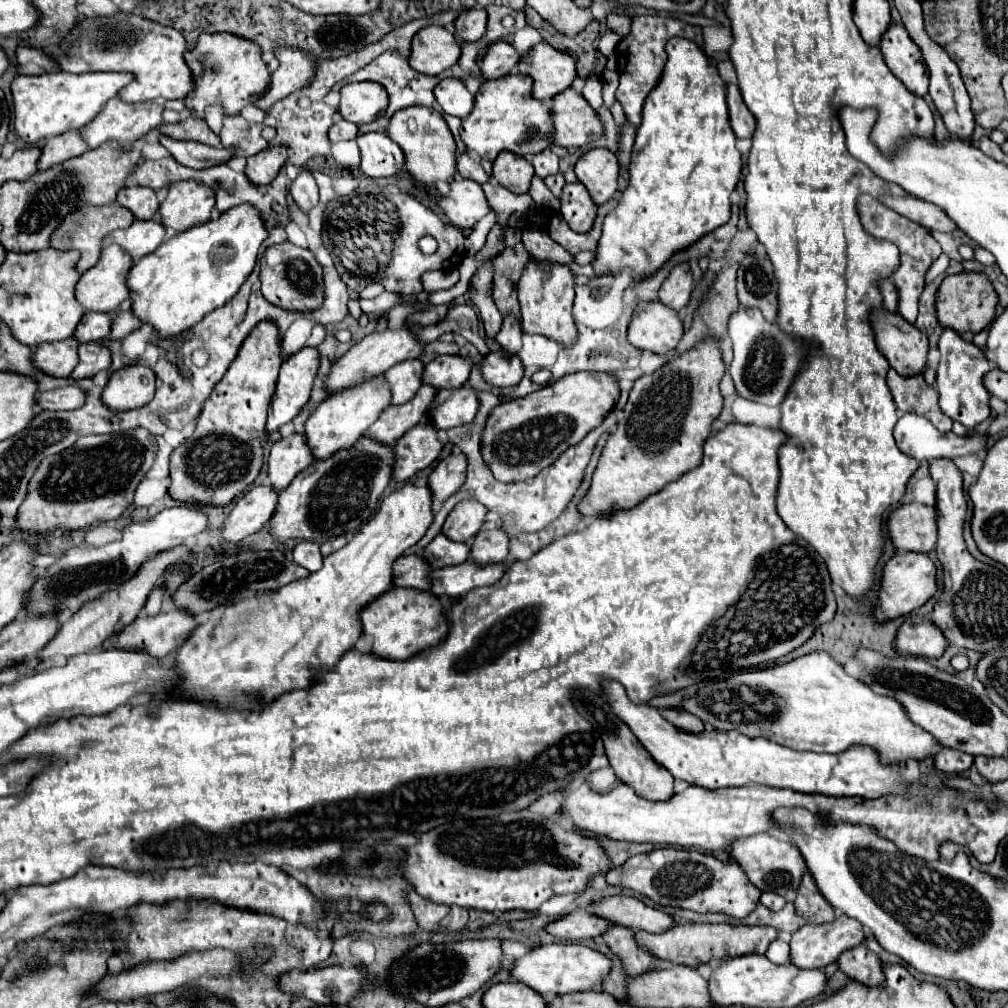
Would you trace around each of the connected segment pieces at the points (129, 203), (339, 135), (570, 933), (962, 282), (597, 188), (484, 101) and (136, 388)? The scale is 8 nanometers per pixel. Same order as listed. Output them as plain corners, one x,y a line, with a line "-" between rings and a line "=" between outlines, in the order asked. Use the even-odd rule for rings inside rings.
130,185
118,191
116,199
122,207
130,209
136,219
152,219
158,211
158,197
156,191
150,191
150,187
138,187
=
338,121
332,125
330,129
330,141
336,143
336,141
348,141
348,139
356,139
358,137
358,125
356,123
350,123
350,121
=
576,909
562,919
556,919
548,925
548,933
560,939
596,939
602,937
610,927
614,927
608,919
602,919
584,909
=
964,271
958,275
948,275
942,281
936,295
936,311
940,325
952,327
958,333
980,333
996,319
996,307
998,307
998,293
994,291
990,279
984,273
=
588,149
576,163
576,177
582,181
596,205
608,201
618,191
618,161
610,149
=
510,73
500,79
488,79
482,83
476,93
474,109
460,127
462,141
476,157
494,161
500,151
512,151
526,157
542,153
552,145
550,107
544,101
534,99
534,95
530,95
530,87
534,87
534,81
530,75
522,73
=
126,365
112,373
102,401
110,409
126,411
146,405
154,397
156,375
146,365

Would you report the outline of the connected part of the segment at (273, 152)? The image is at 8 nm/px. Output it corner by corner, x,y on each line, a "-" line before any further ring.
270,147
270,151
260,151
258,155
250,157
244,173
248,175
248,179
252,183
266,185
278,175
278,171
286,163
286,159
288,159
286,147

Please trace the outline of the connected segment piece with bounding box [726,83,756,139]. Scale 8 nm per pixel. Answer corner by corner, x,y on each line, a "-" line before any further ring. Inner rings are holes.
728,83
726,101
728,101
728,109
730,109
730,123
732,123
732,129
734,129
736,137
750,139
754,129
756,129
756,119
752,117
748,107
744,107
740,89
734,83

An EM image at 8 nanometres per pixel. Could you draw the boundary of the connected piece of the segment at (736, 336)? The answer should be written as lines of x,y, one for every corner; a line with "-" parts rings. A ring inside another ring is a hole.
740,307
728,323
728,335
734,343
734,359
730,365
730,375
734,379
736,391
740,397
776,407
782,403
782,397
788,393
788,387
794,375
802,367
804,349
802,343
784,335
774,323
768,323
758,309

